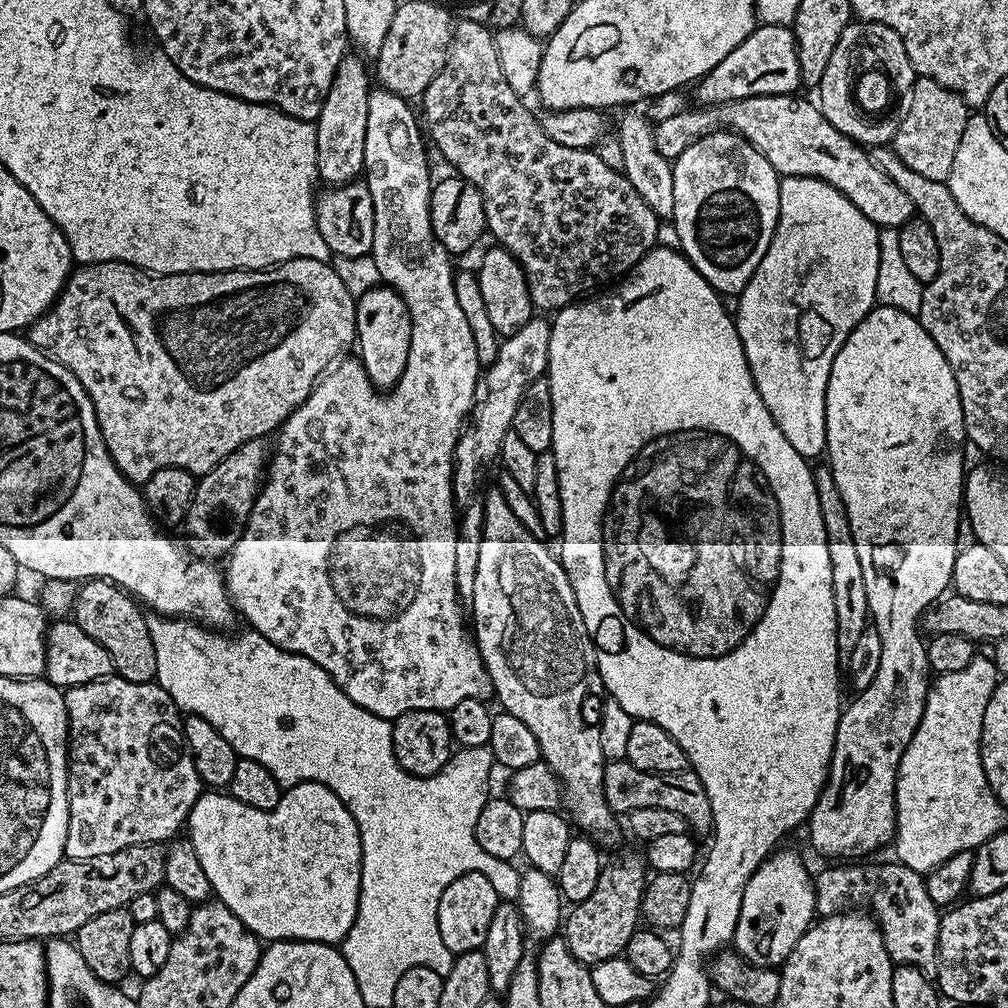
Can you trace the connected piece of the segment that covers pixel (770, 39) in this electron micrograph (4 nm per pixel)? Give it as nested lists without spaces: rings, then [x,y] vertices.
[[[761,23],[741,44],[734,46],[734,50],[730,50],[730,54],[726,54],[726,58],[722,58],[722,62],[718,62],[718,66],[714,66],[714,70],[710,70],[705,76],[700,77],[695,85],[695,103],[700,106],[711,106],[734,102],[738,99],[758,98],[759,95],[790,95],[800,87],[796,35],[792,33],[789,25]]]

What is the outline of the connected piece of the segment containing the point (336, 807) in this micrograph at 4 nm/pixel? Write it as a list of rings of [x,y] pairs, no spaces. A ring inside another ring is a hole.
[[[302,782],[291,785],[281,795],[278,806],[274,810],[258,810],[254,806],[246,806],[238,802],[233,796],[225,794],[220,790],[201,791],[198,802],[188,815],[186,825],[187,835],[190,837],[194,850],[198,850],[198,858],[206,869],[206,878],[210,878],[210,886],[215,899],[225,904],[234,915],[244,923],[249,932],[260,937],[261,941],[271,942],[274,940],[305,940],[306,942],[318,942],[319,944],[339,945],[350,934],[350,926],[354,926],[354,918],[358,914],[358,902],[360,901],[360,883],[362,882],[362,842],[360,831],[346,806],[326,786],[318,782]]]

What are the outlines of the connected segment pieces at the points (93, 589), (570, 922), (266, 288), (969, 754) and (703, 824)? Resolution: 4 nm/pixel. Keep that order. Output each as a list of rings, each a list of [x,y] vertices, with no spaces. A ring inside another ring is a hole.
[[[95,578],[83,581],[75,589],[75,603],[71,615],[79,628],[86,630],[98,646],[106,650],[112,659],[115,675],[126,682],[153,683],[158,670],[158,658],[154,658],[154,642],[150,642],[148,616],[145,609],[123,588],[119,588],[111,580]]]
[[[639,851],[624,852],[621,856],[614,857],[609,864],[607,861],[601,867],[597,885],[590,896],[577,903],[569,916],[567,913],[562,924],[562,938],[578,962],[591,966],[623,953],[642,920],[640,903],[646,883],[644,872],[646,873],[646,861]]]
[[[298,258],[297,260],[288,260],[285,264],[277,264],[274,268],[261,268],[259,270],[237,270],[234,272],[169,272],[167,274],[153,274],[144,271],[143,268],[136,268],[132,264],[122,264],[119,262],[113,262],[111,264],[85,264],[77,267],[72,275],[69,276],[68,281],[64,284],[64,289],[60,291],[60,296],[56,300],[56,303],[53,304],[48,311],[43,312],[40,317],[30,325],[26,332],[26,339],[42,354],[46,354],[46,358],[50,358],[54,362],[66,366],[66,370],[70,370],[70,374],[74,374],[74,378],[78,378],[78,382],[82,382],[82,390],[86,390],[86,394],[94,406],[96,421],[100,427],[102,438],[108,447],[110,458],[116,464],[122,475],[132,481],[133,484],[142,486],[150,478],[150,474],[158,474],[158,470],[166,470],[167,468],[185,468],[187,472],[199,478],[214,466],[218,466],[218,462],[222,462],[222,458],[226,458],[234,450],[238,450],[238,446],[242,446],[247,440],[267,437],[267,432],[269,432],[269,434],[275,433],[280,425],[283,424],[285,418],[312,392],[312,387],[316,385],[317,380],[347,353],[344,351],[346,351],[348,347],[353,347],[353,345],[356,344],[356,302],[357,297],[352,296],[350,291],[346,290],[345,283],[338,278],[338,274],[335,273],[331,263],[324,258],[319,260],[315,260],[314,258]]]
[[[978,654],[970,662],[970,666],[951,674],[936,676],[928,685],[922,722],[918,722],[918,730],[914,730],[910,746],[906,746],[902,762],[898,762],[896,775],[895,859],[910,870],[927,874],[946,862],[946,858],[954,858],[954,854],[979,848],[994,833],[1005,827],[1006,810],[1001,806],[994,790],[990,790],[980,753],[986,702],[990,702],[1001,679],[1002,673],[996,669],[995,662],[984,654]]]
[[[609,760],[604,766],[604,797],[614,814],[627,814],[634,810],[646,810],[646,806],[655,806],[658,810],[674,810],[682,814],[697,837],[713,831],[710,797],[706,794],[706,786],[702,786],[702,778],[691,770],[650,774],[646,770],[638,770],[638,766],[630,766],[628,760]]]

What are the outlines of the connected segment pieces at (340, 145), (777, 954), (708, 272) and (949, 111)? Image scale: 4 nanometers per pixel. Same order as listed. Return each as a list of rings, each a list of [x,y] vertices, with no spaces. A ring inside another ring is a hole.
[[[345,55],[338,66],[338,74],[334,74],[334,82],[330,82],[330,90],[326,94],[326,102],[322,102],[322,114],[314,121],[316,125],[316,175],[325,185],[339,186],[353,183],[363,173],[366,158],[366,110],[370,83],[370,68],[359,55]]]
[[[773,851],[754,870],[746,890],[742,894],[742,910],[738,914],[738,926],[734,948],[747,963],[758,968],[776,968],[794,950],[798,938],[812,927],[817,915],[813,873],[796,852]]]
[[[721,130],[711,132],[698,142],[686,146],[672,166],[674,174],[674,214],[670,218],[676,225],[680,239],[679,251],[706,278],[708,285],[721,294],[739,294],[750,282],[762,254],[772,241],[776,223],[780,217],[781,177],[770,162],[746,138],[736,132]]]
[[[917,76],[910,102],[899,117],[891,148],[922,178],[947,181],[954,170],[954,154],[958,154],[958,142],[962,142],[962,130],[970,115],[968,103],[957,92],[942,86],[937,80]]]

